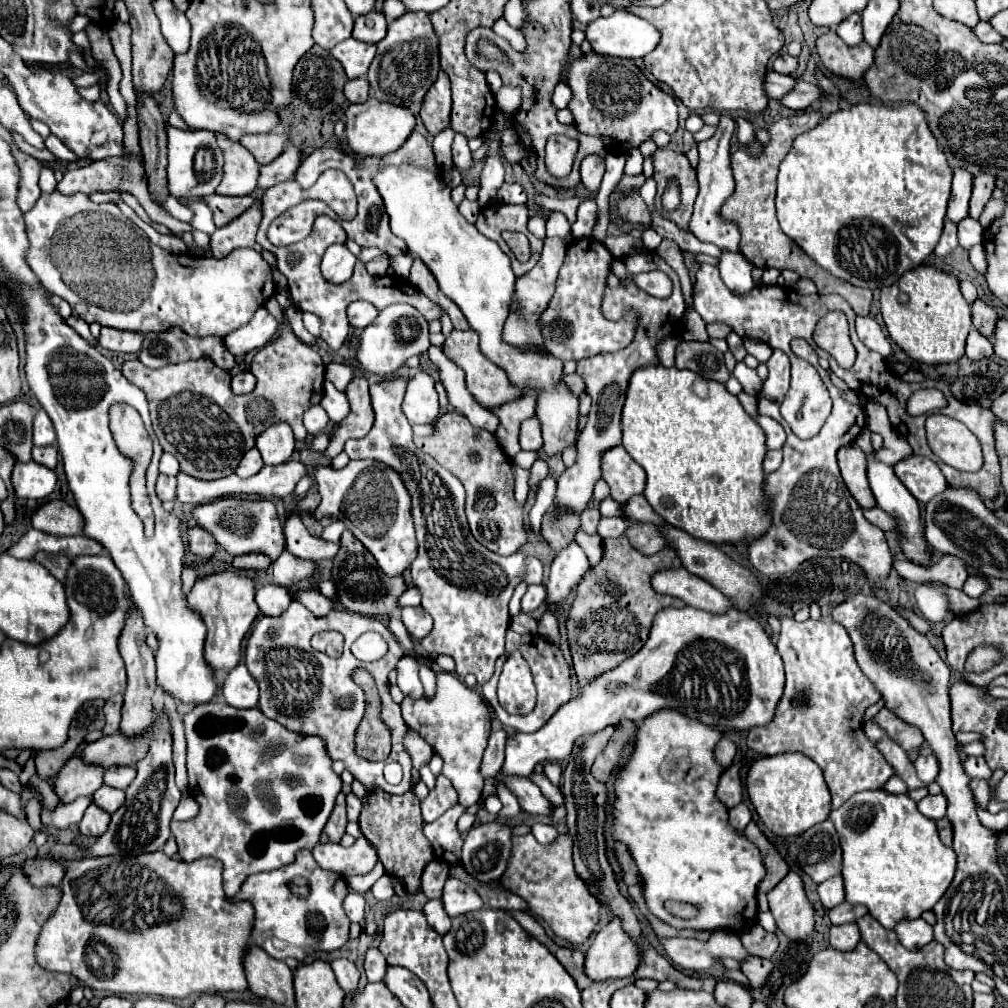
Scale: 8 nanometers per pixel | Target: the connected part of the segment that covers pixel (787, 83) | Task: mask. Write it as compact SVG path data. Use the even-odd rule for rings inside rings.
M767 72L765 76L765 92L769 98L781 100L785 94L789 94L789 90L793 90L793 86L797 84L797 80L793 76L783 76L777 72Z

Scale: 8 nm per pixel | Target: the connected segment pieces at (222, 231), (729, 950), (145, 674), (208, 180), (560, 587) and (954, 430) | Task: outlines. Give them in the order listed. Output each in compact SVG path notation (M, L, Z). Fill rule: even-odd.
M255 202L245 214L241 214L237 220L229 222L223 228L217 228L211 234L211 254L215 258L223 258L231 254L237 248L249 248L255 246L255 234L261 222L261 204Z
M715 932L709 940L697 938L661 938L667 956L681 968L703 972L721 962L721 958L735 958L745 962L749 952L735 932Z
M137 608L129 610L129 618L125 620L125 630L119 638L119 650L125 660L127 668L127 690L125 690L125 704L123 704L123 720L121 720L121 732L127 736L141 734L153 720L153 694L157 688L157 676L155 676L155 654L145 642L145 624Z
M165 124L165 132L169 138L169 142L167 142L167 150L169 150L167 190L169 190L169 196L173 196L181 202L189 202L189 200L201 202L205 196L215 194L215 188L221 182L221 166L223 166L223 158L221 158L221 150L217 148L215 134L209 130L179 130L171 124ZM205 148L213 154L213 164L195 172L195 154Z
M577 542L561 550L551 564L551 576L547 582L547 604L559 606L561 602L565 602L573 586L579 584L579 580L585 576L589 568L591 566L587 562L587 556L577 546Z
M931 414L925 422L925 430L931 450L945 464L957 470L981 468L981 444L977 442L977 438L973 438L967 426L961 426L961 422L943 414Z

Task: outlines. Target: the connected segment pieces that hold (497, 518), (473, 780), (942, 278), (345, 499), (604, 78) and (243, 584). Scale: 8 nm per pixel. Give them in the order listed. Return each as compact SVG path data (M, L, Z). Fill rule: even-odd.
M453 410L437 418L435 430L431 436L413 438L413 442L419 450L433 456L443 468L451 470L463 482L467 492L465 514L477 542L481 542L485 548L501 556L509 556L525 544L527 534L523 528L523 508L517 506L513 498L515 478L511 470L511 460L501 450L497 438L491 432L473 428L463 414ZM469 452L477 452L481 460L477 464L471 462Z
M437 670L435 676L437 676L435 696L433 698L405 696L401 702L401 712L407 726L413 732L421 734L421 738L429 742L433 752L443 758L443 774L453 782L459 794L459 804L467 808L477 804L481 798L483 778L479 774L479 764L491 734L489 708L481 694L477 690L467 688L455 674Z
M919 266L905 272L897 284L881 290L881 314L891 340L917 362L949 364L961 360L963 354L967 354L969 360L993 356L993 344L989 338L971 330L971 306L961 296L959 280L953 274L931 266Z
M351 460L343 470L315 466L321 504L313 512L315 520L331 514L345 522L357 540L375 556L379 568L389 576L401 576L417 556L417 540L411 518L411 500L399 474L375 460Z
M591 52L581 60L571 60L567 84L573 90L573 100L567 108L573 112L577 130L583 134L599 136L607 152L629 152L631 148L637 148L641 142L651 138L655 130L663 130L669 135L677 131L675 97L651 84L645 74L639 72L633 60Z
M219 572L195 582L193 590L187 596L187 604L191 610L197 610L201 620L207 626L205 638L205 662L213 666L213 670L233 670L241 660L241 642L249 632L253 620L259 616L259 608L255 604L255 584L251 578L235 574L235 572Z

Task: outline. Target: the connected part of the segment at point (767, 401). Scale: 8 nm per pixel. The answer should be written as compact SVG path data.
M773 350L771 358L767 360L769 376L763 382L763 388L757 396L759 400L759 414L765 414L777 422L783 422L779 414L779 404L789 390L789 358L783 350Z

